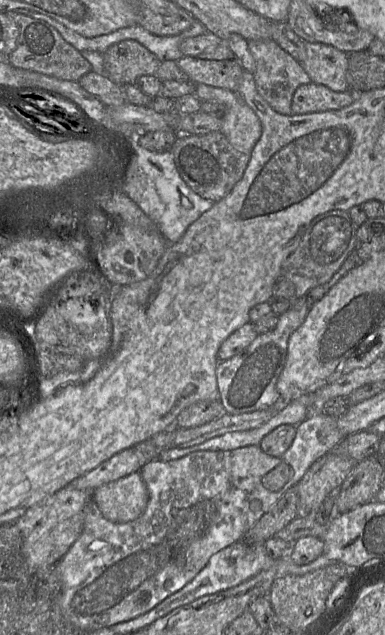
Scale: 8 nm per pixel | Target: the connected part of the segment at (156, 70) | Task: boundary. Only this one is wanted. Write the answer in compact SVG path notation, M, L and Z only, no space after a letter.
M126 39L111 45L103 54L104 75L118 85L134 84L144 75L156 75L161 81L189 81L188 76L178 67L176 61L162 61L136 40Z

